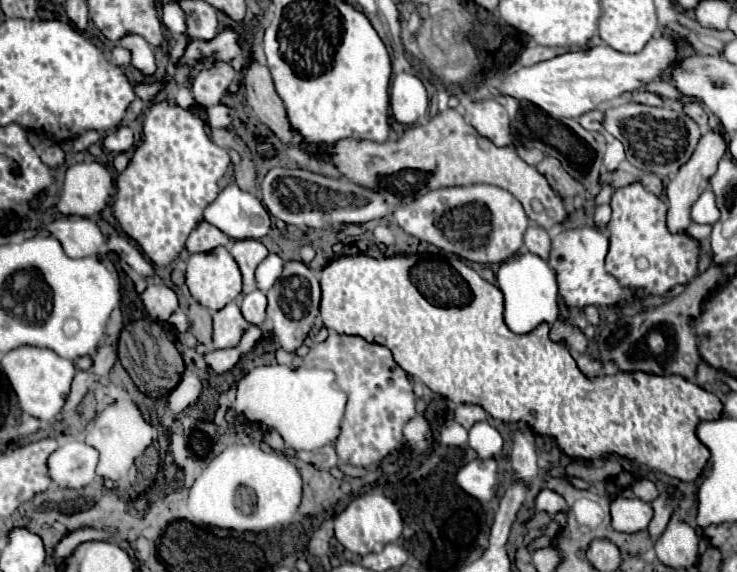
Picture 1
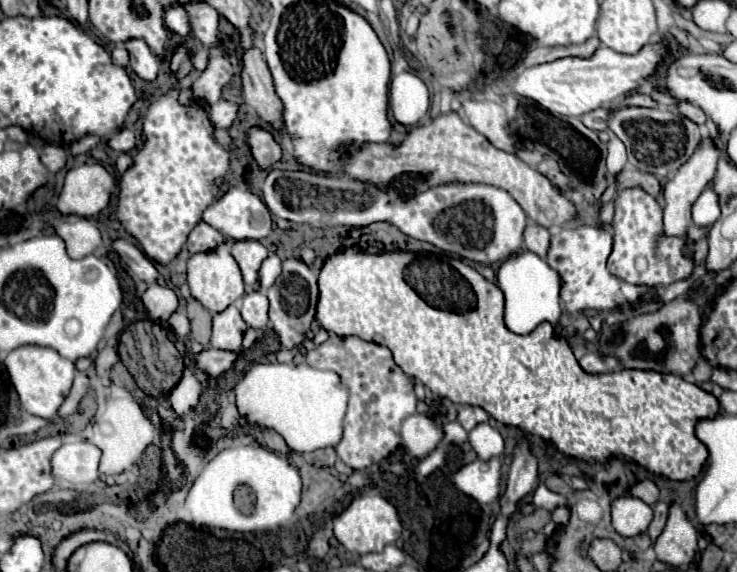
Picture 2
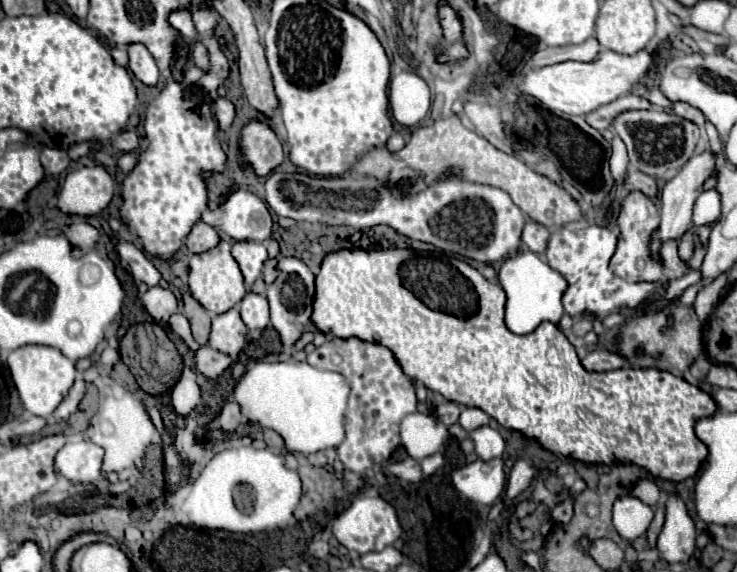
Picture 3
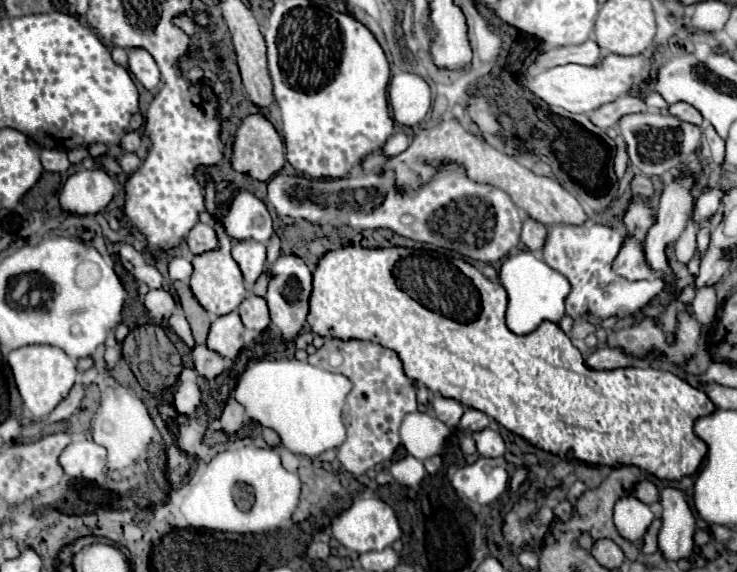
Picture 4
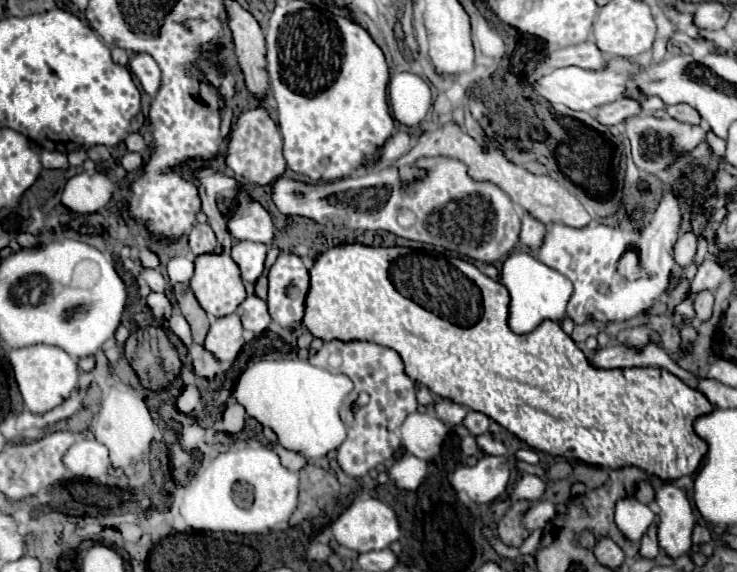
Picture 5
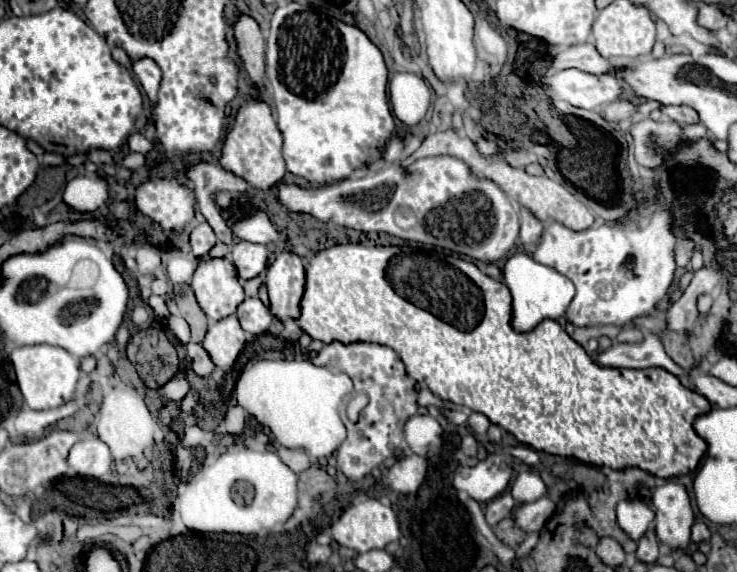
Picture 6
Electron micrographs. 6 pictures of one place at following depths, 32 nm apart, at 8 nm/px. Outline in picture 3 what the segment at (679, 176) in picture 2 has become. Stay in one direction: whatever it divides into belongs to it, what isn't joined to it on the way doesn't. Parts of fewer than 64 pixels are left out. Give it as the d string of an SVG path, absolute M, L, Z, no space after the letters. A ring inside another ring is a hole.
M700 152L692 160L686 162L686 166L680 170L678 176L674 176L670 182L666 182L662 196L660 196L660 226L650 236L650 256L656 264L662 264L662 256L660 256L662 244L668 240L680 238L686 232L686 228L692 224L692 206L698 198L698 192L700 192L704 180L712 174L712 168L714 168L714 156L708 152Z

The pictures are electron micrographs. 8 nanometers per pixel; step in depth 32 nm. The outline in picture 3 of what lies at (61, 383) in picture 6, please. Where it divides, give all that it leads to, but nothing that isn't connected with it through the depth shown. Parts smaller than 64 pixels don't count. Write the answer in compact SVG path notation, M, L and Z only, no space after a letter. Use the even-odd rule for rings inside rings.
M22 346L10 352L8 356L8 368L12 372L12 380L16 384L16 390L20 394L20 400L28 412L34 416L50 418L56 406L64 400L68 390L74 384L76 368L74 362L68 360L58 348L52 346Z

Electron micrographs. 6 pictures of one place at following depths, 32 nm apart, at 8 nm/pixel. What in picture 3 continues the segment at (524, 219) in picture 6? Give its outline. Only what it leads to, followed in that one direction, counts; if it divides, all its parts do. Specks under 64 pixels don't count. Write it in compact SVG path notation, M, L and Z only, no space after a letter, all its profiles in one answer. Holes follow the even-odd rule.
M526 220L524 224L524 230L522 230L522 242L536 254L542 254L544 248L546 248L546 242L548 242L548 228L542 226L542 224L536 224L532 220Z

